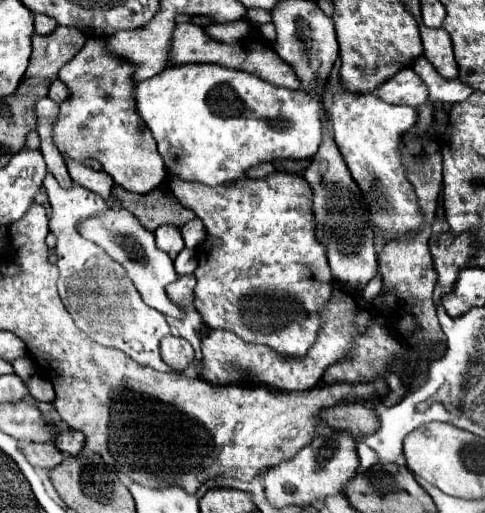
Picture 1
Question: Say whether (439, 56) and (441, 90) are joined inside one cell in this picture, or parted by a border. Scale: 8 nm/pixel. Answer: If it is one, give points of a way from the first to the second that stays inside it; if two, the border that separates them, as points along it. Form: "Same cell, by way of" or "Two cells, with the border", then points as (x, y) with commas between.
Two cells, with the border (422, 56), (425, 56), (431, 62), (431, 65), (433, 65), (435, 71), (441, 77), (448, 80), (458, 78)

